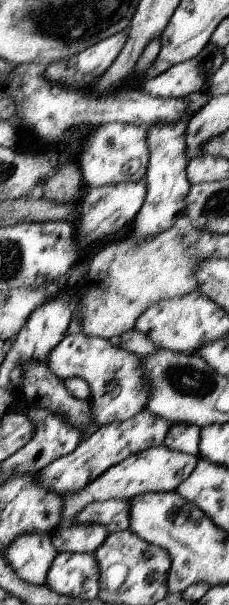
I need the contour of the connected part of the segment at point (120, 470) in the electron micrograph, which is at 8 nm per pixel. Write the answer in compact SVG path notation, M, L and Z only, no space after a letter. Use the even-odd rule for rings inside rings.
M165 445L153 447L136 455L126 458L123 463L113 465L107 469L103 475L99 475L95 481L89 481L85 485L85 489L77 491L77 493L69 493L63 495L63 513L61 513L61 521L57 525L56 530L71 527L77 524L75 515L79 515L89 503L103 503L109 500L131 500L133 497L139 497L145 493L162 493L173 492L177 490L180 483L183 483L193 469L199 463L199 456L181 453L166 447Z

